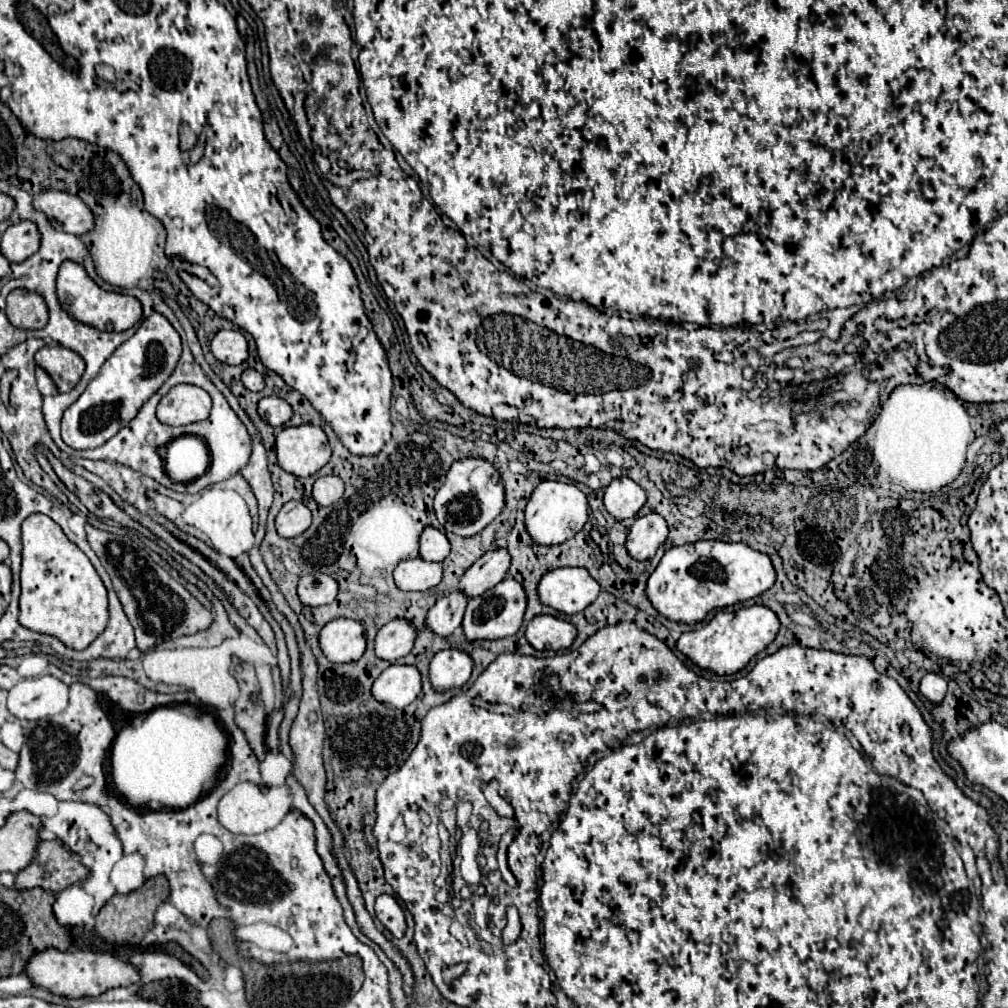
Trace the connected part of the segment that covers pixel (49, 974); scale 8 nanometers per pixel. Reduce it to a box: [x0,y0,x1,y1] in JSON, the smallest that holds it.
[24,950,140,998]

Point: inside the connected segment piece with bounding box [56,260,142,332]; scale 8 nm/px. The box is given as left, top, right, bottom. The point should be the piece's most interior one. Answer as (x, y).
(87, 303)

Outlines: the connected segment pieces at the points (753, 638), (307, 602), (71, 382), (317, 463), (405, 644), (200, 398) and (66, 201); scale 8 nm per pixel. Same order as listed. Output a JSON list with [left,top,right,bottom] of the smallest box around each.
[[676,604,778,676],[298,574,338,606],[36,346,84,392],[276,424,330,478],[374,620,416,662],[156,386,212,426],[32,190,94,236]]

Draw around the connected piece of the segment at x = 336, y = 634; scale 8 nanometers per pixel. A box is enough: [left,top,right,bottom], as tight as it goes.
[318,618,366,664]

